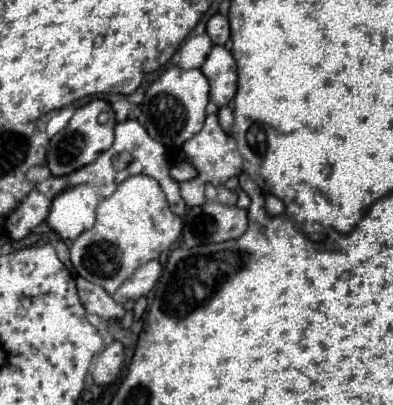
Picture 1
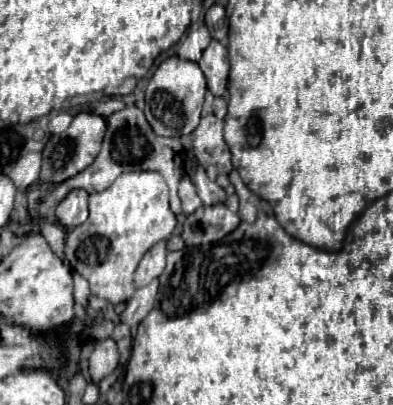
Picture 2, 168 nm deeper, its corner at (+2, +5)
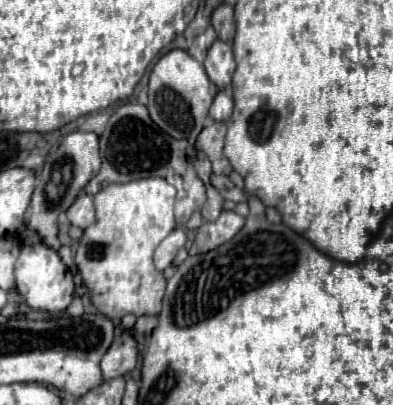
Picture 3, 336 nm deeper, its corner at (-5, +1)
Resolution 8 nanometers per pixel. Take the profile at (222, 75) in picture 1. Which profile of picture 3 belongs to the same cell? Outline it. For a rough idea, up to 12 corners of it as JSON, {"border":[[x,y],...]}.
{"border":[[217,39],[207,51],[205,71],[225,89],[235,73],[231,47]]}

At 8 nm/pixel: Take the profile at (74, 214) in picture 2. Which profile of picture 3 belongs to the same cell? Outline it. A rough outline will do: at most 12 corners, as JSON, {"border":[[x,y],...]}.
{"border":[[81,193],[67,209],[75,227],[89,227],[95,221],[93,197]]}

